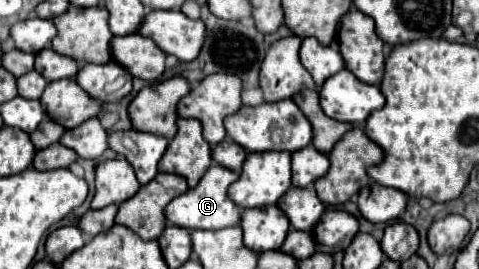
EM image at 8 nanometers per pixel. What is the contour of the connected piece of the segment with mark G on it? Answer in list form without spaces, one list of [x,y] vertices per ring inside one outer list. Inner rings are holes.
[[[213,163],[209,167],[209,171],[203,175],[201,183],[189,191],[185,191],[183,195],[175,197],[169,205],[167,205],[167,221],[171,221],[173,225],[179,225],[179,227],[185,227],[189,231],[195,231],[195,229],[225,229],[225,227],[233,227],[233,225],[239,225],[241,223],[241,207],[237,207],[229,195],[227,195],[227,189],[233,181],[237,181],[237,173],[235,171],[229,171],[217,163]]]

